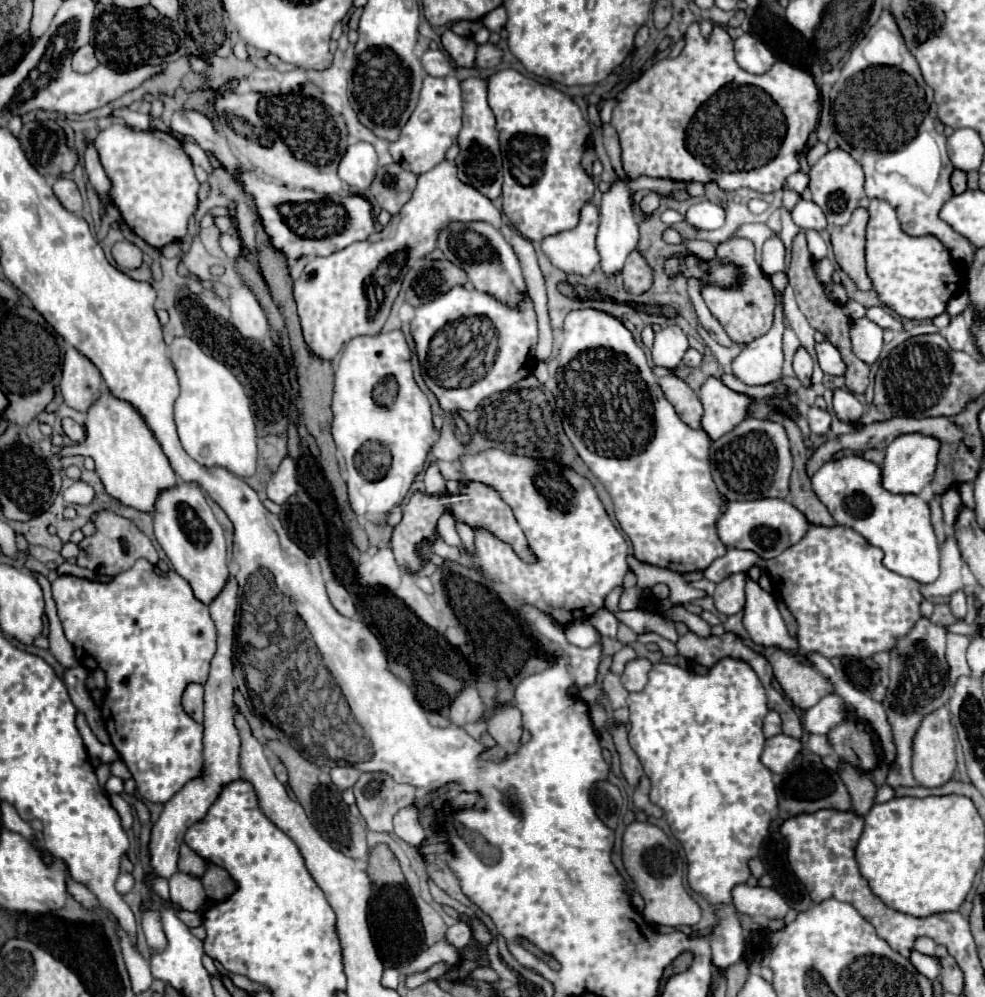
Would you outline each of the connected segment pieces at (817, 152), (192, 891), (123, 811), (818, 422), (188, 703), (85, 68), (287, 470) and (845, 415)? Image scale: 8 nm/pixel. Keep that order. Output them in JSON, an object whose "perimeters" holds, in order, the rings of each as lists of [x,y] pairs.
{"perimeters":[[[[817,142],[809,152],[807,152],[807,162],[809,162],[809,166],[813,166],[821,156],[825,156],[827,154],[827,144],[823,144],[823,142]]],[[[177,872],[171,878],[171,898],[175,904],[181,904],[185,910],[199,910],[205,902],[205,890],[199,878]]],[[[111,794],[109,796],[111,798],[111,806],[117,810],[120,819],[121,824],[125,830],[128,830],[132,827],[134,817],[132,813],[132,809],[125,800],[123,800],[123,796],[119,796],[119,794]]],[[[811,406],[809,412],[807,412],[807,422],[809,422],[809,428],[813,434],[821,436],[829,430],[829,424],[831,424],[831,416],[827,410],[821,410],[817,406]]],[[[189,684],[183,694],[183,710],[195,720],[203,722],[203,686],[201,684]]],[[[91,44],[79,48],[75,54],[73,54],[73,70],[75,72],[89,72],[97,66],[97,58],[95,58],[95,50]]],[[[285,456],[277,468],[277,472],[273,474],[273,478],[267,484],[267,496],[277,502],[283,504],[291,494],[295,494],[299,488],[297,482],[297,468],[295,468],[295,460],[291,456]]],[[[837,388],[837,390],[833,390],[833,412],[841,422],[857,424],[859,418],[863,416],[865,408],[849,390]]]]}

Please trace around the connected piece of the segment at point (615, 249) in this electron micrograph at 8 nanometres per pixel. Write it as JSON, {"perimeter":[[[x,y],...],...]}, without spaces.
{"perimeter":[[[615,178],[609,186],[609,190],[603,194],[601,198],[601,222],[599,222],[599,232],[597,232],[597,250],[601,254],[601,270],[611,276],[623,270],[623,264],[627,260],[627,256],[635,250],[637,240],[639,240],[639,230],[637,230],[637,216],[635,216],[635,208],[631,202],[631,194],[633,194],[633,186],[629,180],[623,178]]]}

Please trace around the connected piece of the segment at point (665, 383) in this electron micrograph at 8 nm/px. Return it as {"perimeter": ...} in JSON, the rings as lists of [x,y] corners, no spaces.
{"perimeter":[[[665,376],[659,380],[659,386],[677,410],[679,418],[689,426],[689,428],[701,428],[701,418],[703,418],[703,406],[697,398],[697,394],[677,376]]]}

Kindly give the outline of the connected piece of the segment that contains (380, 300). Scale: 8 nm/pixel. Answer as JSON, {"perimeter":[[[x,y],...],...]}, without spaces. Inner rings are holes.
{"perimeter":[[[445,160],[445,162],[437,164],[433,170],[421,174],[419,180],[417,180],[417,188],[415,188],[411,200],[401,208],[401,212],[399,212],[397,216],[391,218],[391,222],[389,222],[381,232],[375,232],[375,234],[371,234],[367,240],[355,242],[355,244],[351,244],[351,246],[347,246],[347,248],[343,248],[343,250],[339,250],[339,252],[335,252],[335,254],[331,254],[331,256],[325,256],[325,258],[311,258],[309,264],[305,266],[303,274],[293,282],[293,296],[295,296],[295,302],[297,302],[297,312],[299,312],[299,320],[301,320],[301,328],[303,328],[303,338],[305,338],[305,342],[307,342],[307,346],[309,346],[319,358],[323,358],[323,360],[333,360],[333,358],[341,352],[341,348],[343,348],[349,340],[353,340],[355,336],[377,336],[377,334],[381,334],[381,330],[383,330],[383,326],[385,326],[385,322],[387,322],[387,316],[389,316],[389,312],[391,312],[391,306],[393,306],[393,302],[395,302],[395,298],[397,298],[397,294],[399,294],[399,288],[401,288],[399,280],[403,280],[403,270],[405,270],[405,266],[407,266],[409,262],[415,262],[415,260],[419,260],[419,258],[423,258],[421,252],[433,252],[433,250],[437,248],[437,240],[439,240],[441,230],[445,230],[451,222],[473,222],[473,220],[487,222],[487,224],[491,224],[491,226],[495,226],[495,228],[501,228],[501,224],[503,224],[501,212],[493,206],[493,202],[491,202],[485,194],[481,194],[477,188],[473,188],[471,184],[465,184],[465,182],[461,182],[461,180],[457,178],[457,164],[455,164],[455,162]],[[375,270],[377,270],[379,276],[383,276],[383,278],[397,278],[397,276],[399,276],[399,280],[397,280],[397,282],[371,282]]]}

